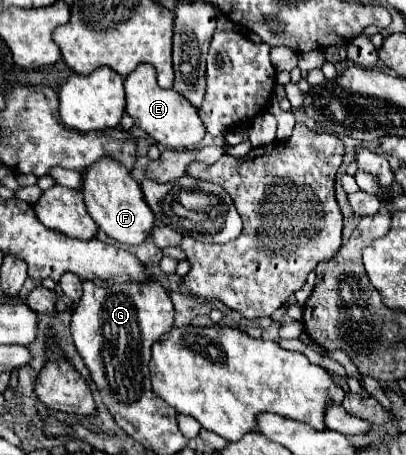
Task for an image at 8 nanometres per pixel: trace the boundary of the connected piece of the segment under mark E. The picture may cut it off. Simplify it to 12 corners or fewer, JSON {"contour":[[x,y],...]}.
{"contour":[[147,63],[125,77],[125,113],[157,143],[197,145],[205,127]]}

